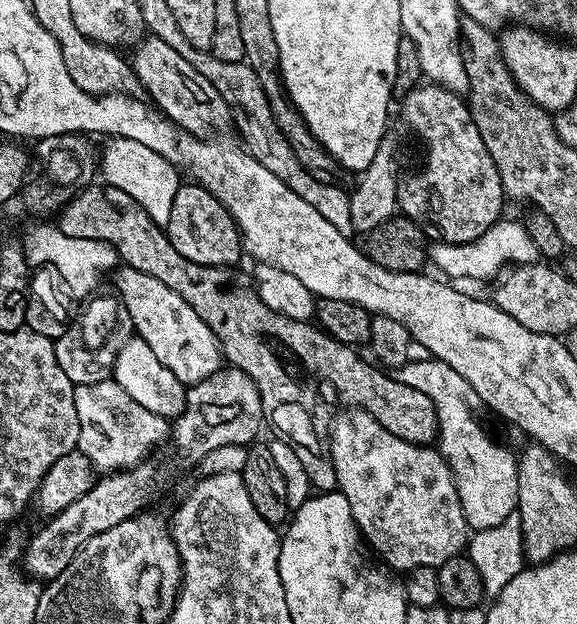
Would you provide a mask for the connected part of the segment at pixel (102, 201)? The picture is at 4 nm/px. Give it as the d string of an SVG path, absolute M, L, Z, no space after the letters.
M107 184L89 185L87 188L75 194L67 204L65 204L63 210L58 214L58 225L60 231L66 236L78 236L79 238L85 238L86 240L98 240L99 238L103 242L107 242L111 249L115 250L119 261L125 266L133 266L138 268L138 272L146 272L150 276L154 276L158 280L162 280L162 284L166 284L166 288L170 288L174 292L178 292L182 296L182 300L186 300L186 304L190 304L190 308L194 308L194 312L198 312L198 316L202 316L202 320L216 333L216 339L220 342L220 348L223 357L226 359L229 367L241 370L249 374L254 380L254 384L258 388L258 396L262 400L262 408L264 409L264 417L272 426L277 430L279 437L283 441L292 443L294 448L294 456L298 456L299 462L302 463L302 469L306 472L308 477L309 487L316 492L332 492L337 489L336 485L336 473L334 472L334 464L332 463L332 451L330 449L329 439L326 437L326 426L323 426L320 422L325 424L333 421L334 415L337 413L338 407L336 405L341 402L341 407L355 408L358 410L364 410L370 416L374 416L374 420L378 420L378 424L382 424L382 428L386 428L386 432L394 432L394 436L398 436L402 440L407 442L413 442L419 446L427 446L435 443L438 438L438 431L440 425L436 419L436 409L434 404L430 400L430 396L422 396L422 392L418 392L418 388L410 388L406 384L400 382L399 377L390 375L391 373L385 372L379 365L373 364L367 357L359 358L357 351L351 346L342 344L338 340L334 340L331 336L324 333L320 329L319 325L312 322L299 322L298 320L290 320L286 316L282 316L278 312L274 312L270 308L266 308L266 304L262 304L262 300L256 295L256 288L251 277L248 278L240 271L240 268L229 268L227 266L199 266L194 264L194 260L186 260L186 256L182 256L182 252L178 252L178 248L174 248L174 244L170 244L165 227L159 226L147 215L147 212L142 208L142 204L134 198L134 196L128 195L124 191L120 191L118 187L110 186Z

